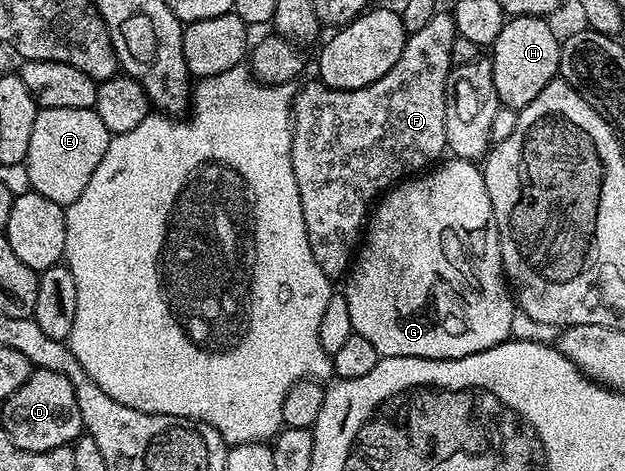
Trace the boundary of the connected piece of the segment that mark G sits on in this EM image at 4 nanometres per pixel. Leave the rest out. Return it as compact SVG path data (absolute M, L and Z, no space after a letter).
M451 157L418 175L412 175L394 185L378 198L373 212L365 225L361 244L353 257L353 264L346 274L347 286L341 289L345 303L349 303L349 319L353 322L353 332L369 339L373 347L377 347L380 358L385 357L428 357L429 359L461 359L465 355L477 355L481 351L489 351L489 347L497 347L511 337L513 315L517 311L512 290L503 271L499 232L495 226L493 203L489 199L489 191L485 187L483 170L476 162L462 161L460 157Z

